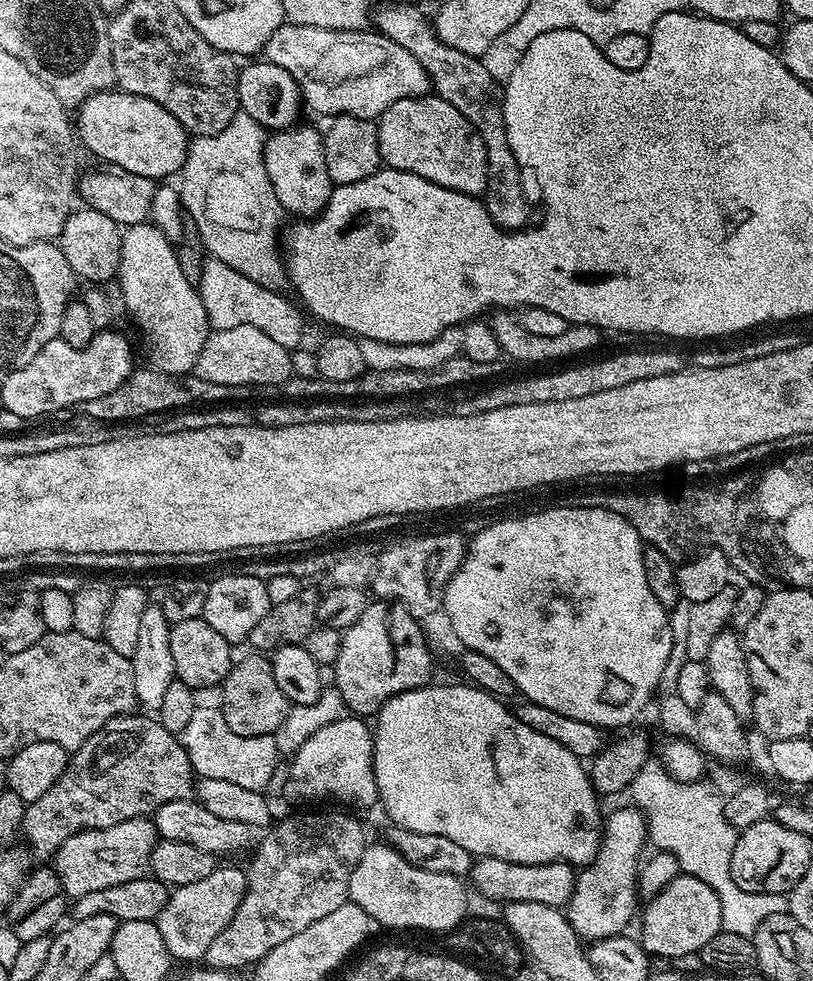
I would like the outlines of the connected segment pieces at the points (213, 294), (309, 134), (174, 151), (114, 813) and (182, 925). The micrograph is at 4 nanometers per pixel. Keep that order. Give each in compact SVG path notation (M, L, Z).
M213 258L207 259L198 291L206 308L209 327L213 331L250 325L262 330L288 351L296 350L296 347L301 344L304 334L301 314L279 295L279 291L258 285L234 268L230 268L228 264Z
M300 127L273 131L264 142L264 160L270 183L283 211L288 214L293 212L296 218L311 218L323 212L334 185L326 170L321 133Z
M109 90L94 94L78 109L74 124L78 129L78 140L109 165L126 170L130 174L142 174L142 178L160 182L172 178L181 171L186 162L189 133L158 102L150 98L135 96L129 92Z
M129 714L127 716L116 716L103 728L99 728L82 747L71 753L66 770L62 774L62 778L58 778L58 782L54 782L54 786L50 786L50 790L46 790L46 794L42 794L42 798L31 801L24 809L24 827L22 829L23 839L28 839L28 844L32 847L32 852L36 856L55 857L56 852L62 846L62 842L66 842L66 838L70 838L74 834L86 831L87 828L105 828L106 826L114 826L118 822L126 822L133 820L135 816L147 817L149 814L155 813L166 802L174 802L175 800L191 800L194 796L194 771L191 766L190 758L187 756L186 750L180 743L177 733L166 730L166 726L162 726L159 719L150 717L148 714L140 714L144 716L136 716L137 714Z
M217 866L209 877L198 882L191 882L189 885L173 887L168 894L166 906L162 906L159 916L156 917L156 925L162 934L162 942L166 942L166 950L173 961L192 960L188 962L203 961L206 950L210 947L210 942L230 925L230 920L234 918L235 911L243 900L247 890L247 875L245 869L223 868Z

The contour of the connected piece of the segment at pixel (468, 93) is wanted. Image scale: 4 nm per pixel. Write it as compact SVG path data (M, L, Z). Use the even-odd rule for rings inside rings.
M390 4L375 9L374 24L386 38L398 42L410 54L422 62L428 75L431 91L441 96L458 114L462 114L478 130L482 142L486 146L488 159L488 189L482 197L488 218L496 227L505 230L524 230L529 227L528 219L532 216L532 208L524 197L524 180L518 158L514 158L514 150L510 150L510 138L506 138L506 122L504 121L504 97L502 88L480 58L470 54L462 54L454 50L446 42L438 38L433 21L428 20L410 4Z

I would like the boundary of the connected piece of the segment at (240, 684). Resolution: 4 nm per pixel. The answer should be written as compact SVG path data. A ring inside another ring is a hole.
M264 654L244 656L233 663L230 674L224 679L224 716L226 725L234 734L258 736L274 734L287 718L290 703L278 688L271 670L271 659Z

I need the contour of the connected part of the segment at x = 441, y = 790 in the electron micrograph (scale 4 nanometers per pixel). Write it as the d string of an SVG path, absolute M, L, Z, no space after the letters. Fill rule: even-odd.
M433 682L422 688L415 688L409 692L399 693L392 696L381 706L380 711L374 717L374 743L372 746L372 765L376 775L376 791L379 803L384 803L384 808L388 811L391 823L397 828L406 830L418 830L418 834L446 834L446 838L451 838L458 842L458 846L463 846L472 852L473 857L493 856L502 858L506 862L518 862L519 864L553 864L556 860L562 860L566 864L573 866L585 866L592 863L595 854L600 846L602 831L602 812L596 805L598 793L590 783L589 773L582 765L581 757L570 754L566 746L558 746L551 738L546 738L546 734L538 734L538 730L530 730L526 722L517 718L515 711L511 707L507 708L503 699L491 696L488 692L473 686L468 682L460 684L439 684ZM391 720L404 720L401 724L396 724L391 728L388 723Z

